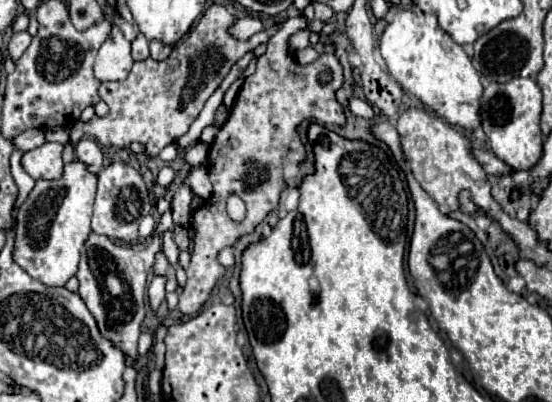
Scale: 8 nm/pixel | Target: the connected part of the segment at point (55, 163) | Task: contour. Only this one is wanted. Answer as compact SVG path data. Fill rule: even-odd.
M43 143L41 147L23 155L23 169L33 179L61 179L63 175L63 143Z

